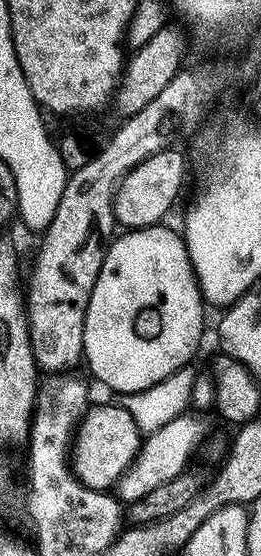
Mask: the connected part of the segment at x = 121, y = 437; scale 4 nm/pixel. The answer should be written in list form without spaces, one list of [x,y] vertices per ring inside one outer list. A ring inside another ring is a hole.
[[[104,403],[101,407],[89,406],[74,436],[76,478],[95,491],[115,488],[122,473],[126,473],[128,466],[136,460],[142,442],[142,433],[138,425],[134,425],[134,417],[130,417],[124,407],[112,403]]]

